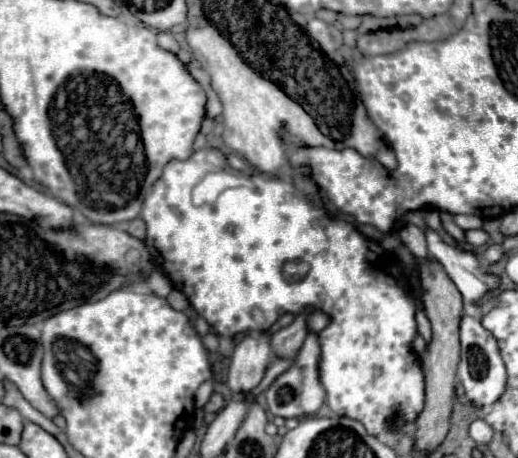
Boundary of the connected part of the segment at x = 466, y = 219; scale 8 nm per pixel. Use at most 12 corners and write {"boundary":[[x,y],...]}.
{"boundary":[[456,215],[456,225],[464,231],[480,229],[482,219],[476,215]]}

